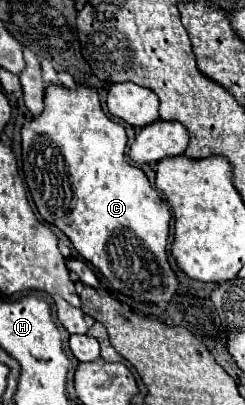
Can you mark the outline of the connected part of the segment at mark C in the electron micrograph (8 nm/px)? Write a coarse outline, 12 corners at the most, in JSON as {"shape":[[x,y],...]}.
{"shape":[[96,88],[22,126],[40,216],[140,302],[170,302],[170,210]]}

